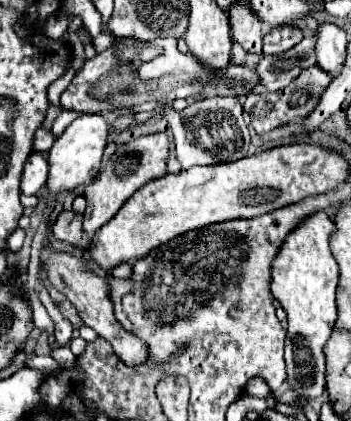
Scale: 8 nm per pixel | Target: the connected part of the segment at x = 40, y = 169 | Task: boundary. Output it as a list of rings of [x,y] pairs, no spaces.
[[[36,151],[30,153],[30,157],[26,159],[26,165],[24,165],[24,171],[22,171],[22,183],[20,183],[22,193],[36,195],[40,191],[40,187],[44,187],[46,175],[48,175],[46,159]]]

